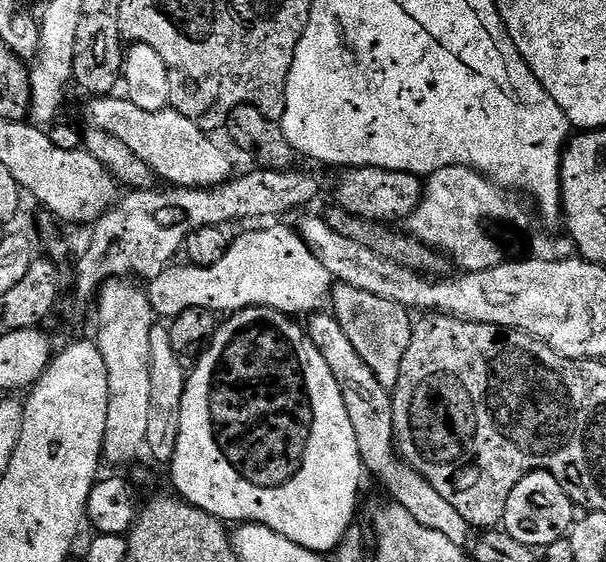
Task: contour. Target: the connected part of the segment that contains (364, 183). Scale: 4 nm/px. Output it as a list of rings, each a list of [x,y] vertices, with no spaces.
[[[350,166],[338,180],[338,189],[334,196],[337,207],[343,208],[356,218],[368,218],[372,222],[390,224],[404,222],[420,206],[424,180],[411,172],[388,170],[387,168],[372,168],[369,166]]]

